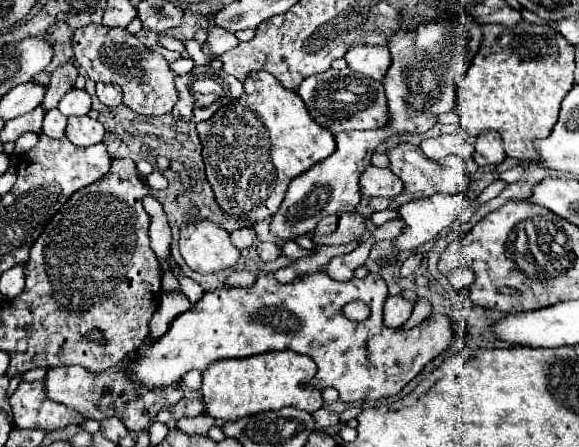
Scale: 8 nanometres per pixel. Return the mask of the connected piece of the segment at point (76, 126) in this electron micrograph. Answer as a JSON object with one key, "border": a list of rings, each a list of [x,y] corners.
{"border":[[[88,115],[70,117],[66,127],[66,137],[78,147],[88,147],[104,139],[104,125],[100,121],[90,119]]]}

